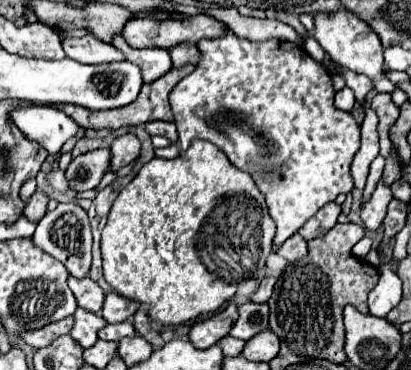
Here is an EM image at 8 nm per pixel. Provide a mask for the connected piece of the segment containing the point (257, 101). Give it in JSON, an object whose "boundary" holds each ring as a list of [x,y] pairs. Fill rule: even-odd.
{"boundary":[[[228,31],[222,39],[204,39],[198,43],[198,49],[202,51],[202,59],[200,63],[196,65],[196,69],[184,77],[170,93],[170,101],[178,103],[178,121],[176,121],[176,113],[174,113],[174,123],[178,127],[178,145],[180,149],[188,149],[190,143],[194,139],[206,139],[210,143],[214,143],[220,151],[224,151],[228,155],[228,159],[242,171],[250,173],[254,183],[258,185],[258,189],[266,195],[266,205],[268,205],[268,211],[270,216],[276,223],[276,234],[273,239],[274,248],[280,247],[284,241],[296,233],[303,225],[316,214],[316,212],[324,206],[324,203],[330,203],[336,199],[338,193],[348,193],[350,191],[350,163],[352,163],[352,157],[356,155],[358,147],[360,147],[360,125],[354,121],[354,117],[346,111],[340,111],[334,107],[334,89],[332,89],[332,81],[330,81],[330,75],[328,71],[316,63],[302,47],[294,45],[294,43],[280,43],[276,39],[270,39],[270,41],[262,41],[262,43],[254,43],[254,41],[248,41],[248,39],[242,39],[242,37],[236,37],[232,31]]]}

